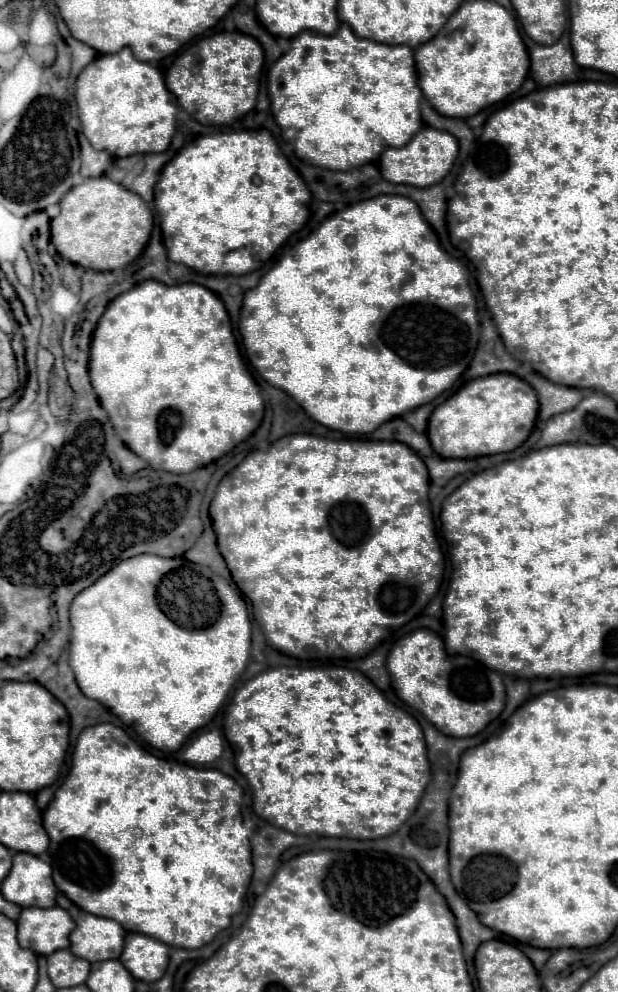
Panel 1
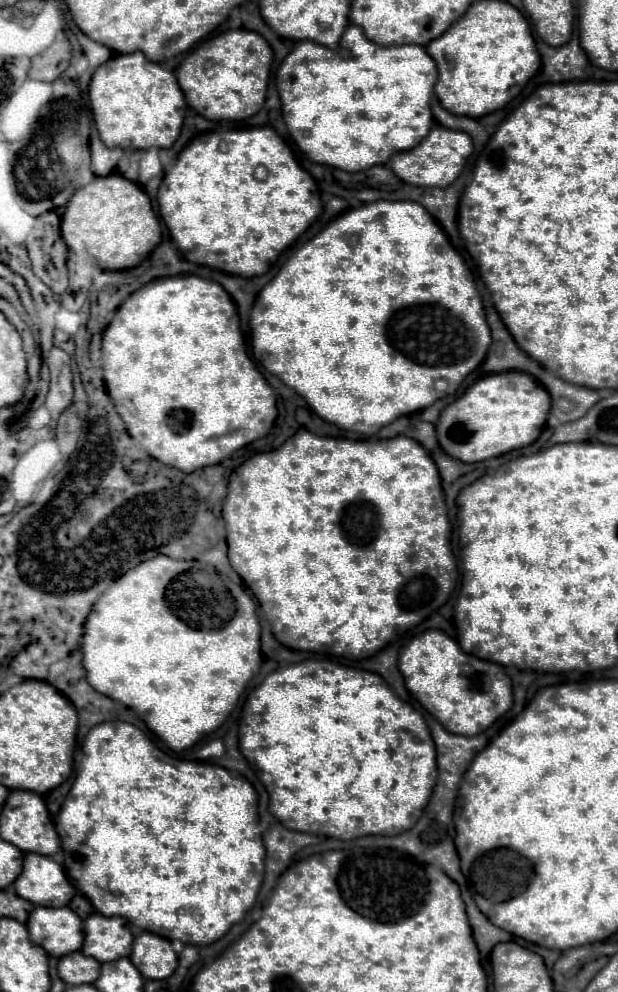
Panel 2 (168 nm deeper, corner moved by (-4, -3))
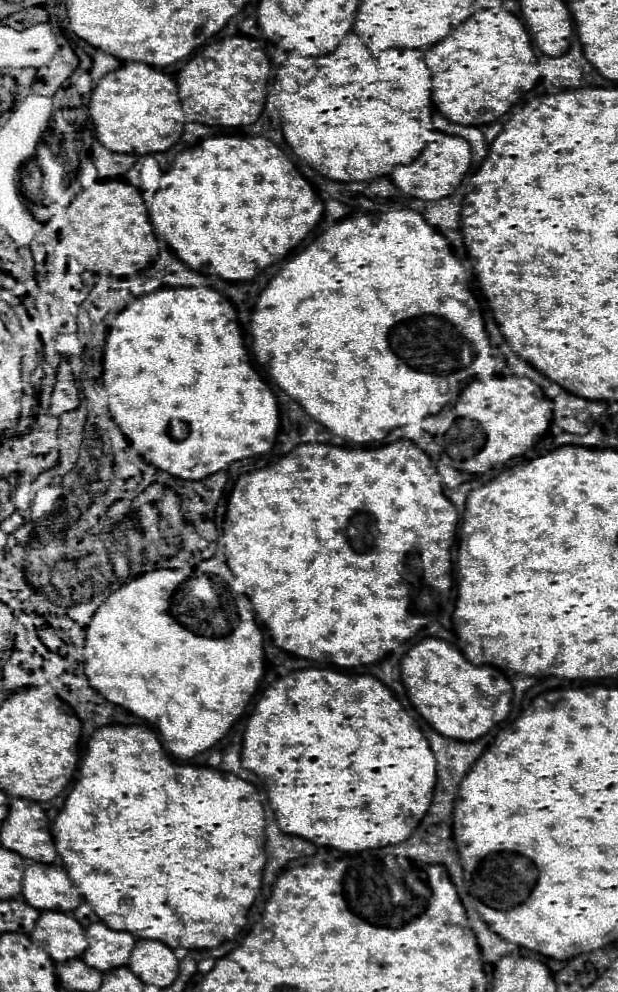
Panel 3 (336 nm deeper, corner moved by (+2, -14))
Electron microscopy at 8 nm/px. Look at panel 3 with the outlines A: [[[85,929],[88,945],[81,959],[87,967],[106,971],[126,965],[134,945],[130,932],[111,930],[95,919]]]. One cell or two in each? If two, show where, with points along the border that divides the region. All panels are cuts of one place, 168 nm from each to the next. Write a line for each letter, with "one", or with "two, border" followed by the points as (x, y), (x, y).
A: one

